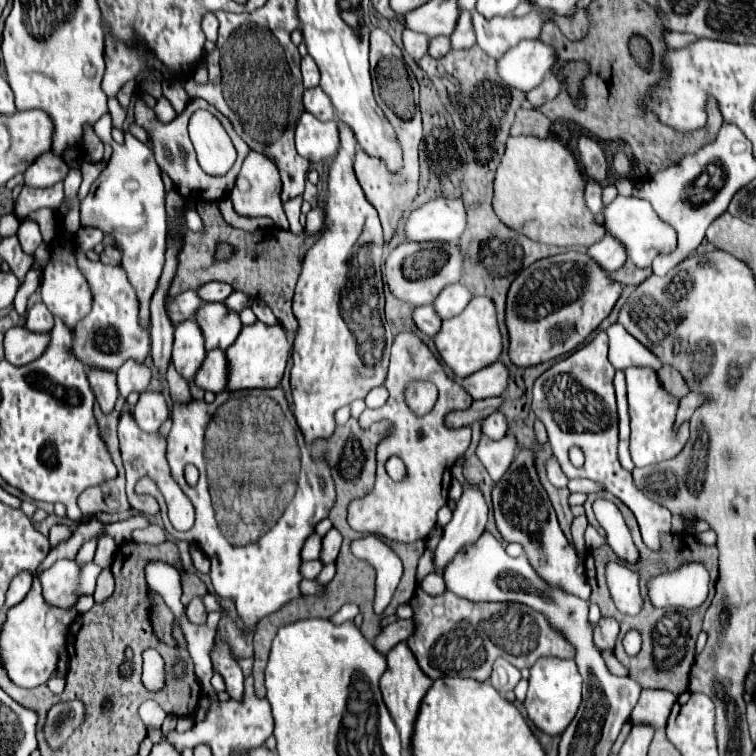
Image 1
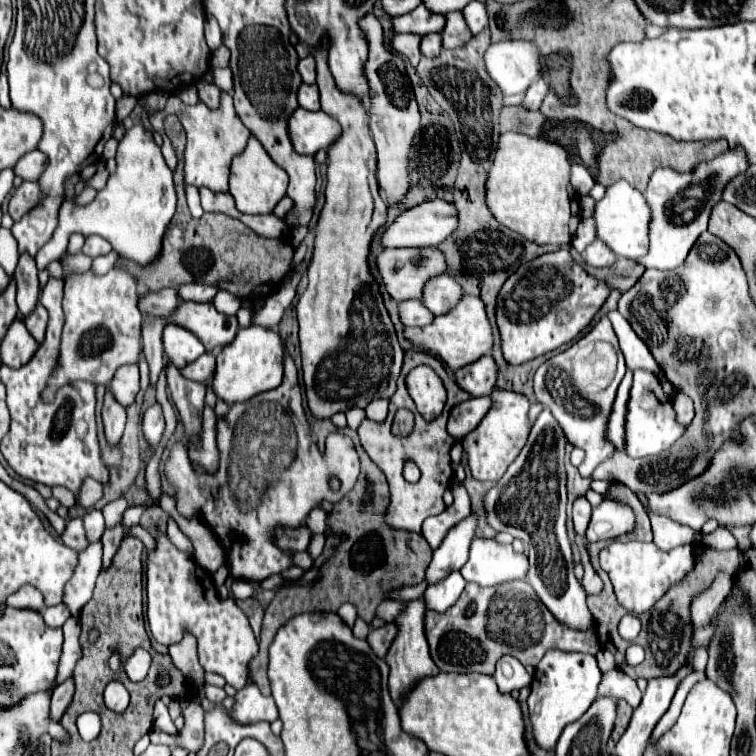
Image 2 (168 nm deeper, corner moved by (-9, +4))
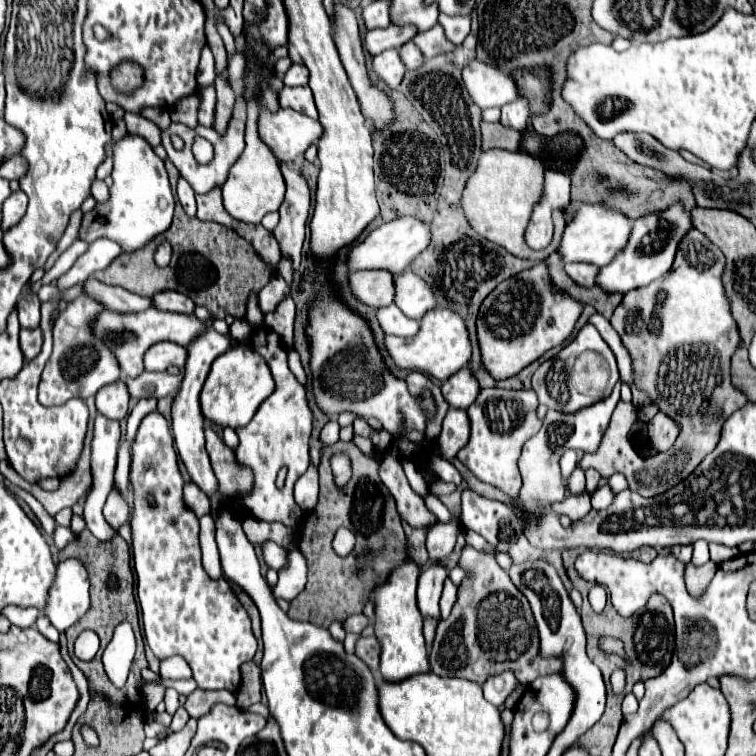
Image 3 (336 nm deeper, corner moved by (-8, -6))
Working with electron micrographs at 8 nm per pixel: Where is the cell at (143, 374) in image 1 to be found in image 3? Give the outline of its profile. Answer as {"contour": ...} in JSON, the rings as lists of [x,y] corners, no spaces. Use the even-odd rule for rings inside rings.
{"contour":[[[117,380],[109,386],[103,386],[97,392],[97,410],[111,418],[111,420],[121,420],[127,416],[129,410],[129,390],[123,380]]]}

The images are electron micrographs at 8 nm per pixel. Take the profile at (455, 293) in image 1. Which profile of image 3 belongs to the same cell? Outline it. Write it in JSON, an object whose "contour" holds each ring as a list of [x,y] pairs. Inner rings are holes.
{"contour":[[[405,270],[397,276],[397,298],[395,304],[413,320],[421,320],[429,310],[437,306],[437,298],[433,288],[413,274],[411,270]]]}

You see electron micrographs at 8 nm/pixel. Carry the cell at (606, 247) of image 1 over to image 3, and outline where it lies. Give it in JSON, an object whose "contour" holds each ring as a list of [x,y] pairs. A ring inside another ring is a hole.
{"contour":[[[571,262],[571,264],[565,264],[565,272],[577,284],[589,288],[589,286],[595,286],[595,278],[599,274],[599,268],[595,264],[587,264],[587,262]]]}

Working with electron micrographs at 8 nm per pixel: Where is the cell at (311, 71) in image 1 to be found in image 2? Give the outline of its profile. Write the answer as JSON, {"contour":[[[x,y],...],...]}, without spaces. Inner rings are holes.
{"contour":[[[306,56],[298,62],[298,72],[302,76],[302,80],[306,84],[314,84],[316,82],[316,62],[314,62],[314,56]]]}

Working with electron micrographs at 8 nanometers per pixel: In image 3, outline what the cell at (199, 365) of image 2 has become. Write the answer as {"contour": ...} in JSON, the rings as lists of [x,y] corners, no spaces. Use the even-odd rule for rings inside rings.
{"contour":[[[143,372],[141,378],[129,380],[125,378],[127,386],[129,386],[129,394],[133,398],[163,398],[163,396],[175,396],[181,382],[183,382],[183,374],[157,374],[157,372]]]}

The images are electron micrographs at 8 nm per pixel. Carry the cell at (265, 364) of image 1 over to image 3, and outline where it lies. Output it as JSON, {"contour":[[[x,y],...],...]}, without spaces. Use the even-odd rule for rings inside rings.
{"contour":[[[241,342],[239,346],[229,348],[213,362],[207,382],[201,390],[201,410],[205,418],[215,424],[231,428],[245,426],[257,412],[259,404],[265,398],[269,398],[273,390],[275,390],[275,380],[271,376],[265,358],[257,354],[249,342]]]}

